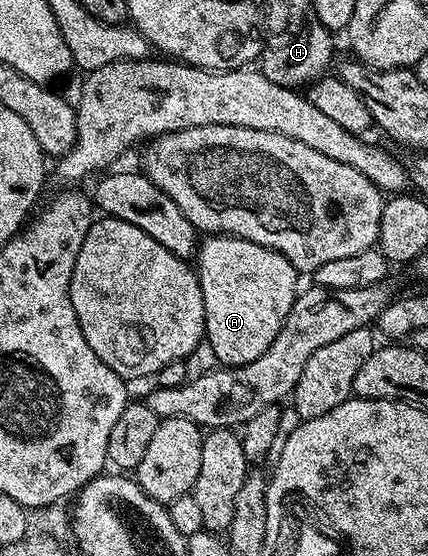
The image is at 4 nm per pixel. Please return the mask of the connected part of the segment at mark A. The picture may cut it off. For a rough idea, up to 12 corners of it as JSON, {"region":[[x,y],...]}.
{"region":[[199,243],[204,336],[219,365],[258,360],[296,299],[286,256]]}

